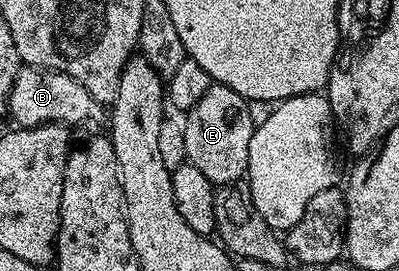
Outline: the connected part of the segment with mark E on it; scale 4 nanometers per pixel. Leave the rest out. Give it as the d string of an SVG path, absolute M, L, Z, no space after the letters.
M212 84L182 119L187 162L200 170L216 188L240 181L246 175L249 140L253 140L255 131L247 103L247 99L233 92L233 88Z

